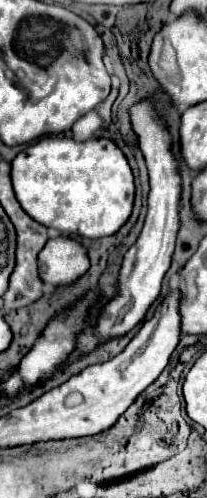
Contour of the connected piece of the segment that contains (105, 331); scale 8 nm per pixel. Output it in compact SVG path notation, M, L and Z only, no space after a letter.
M141 102L131 108L131 124L139 136L139 146L143 150L143 156L145 156L145 162L149 168L149 178L151 178L149 212L145 218L145 226L143 226L137 242L127 250L127 254L123 258L119 278L117 278L115 298L111 298L107 304L101 306L99 314L95 316L95 324L91 324L89 328L85 328L83 332L79 332L75 336L75 350L71 352L67 362L63 360L57 366L59 372L63 372L69 364L81 360L83 356L91 354L97 346L101 346L113 338L121 338L129 330L133 330L145 318L151 304L157 300L159 290L161 290L161 280L171 264L175 234L179 228L179 216L177 216L179 194L181 194L181 178L177 174L179 162L171 154L171 138L165 130L165 124L161 122L161 118L157 116L155 108L149 102Z

